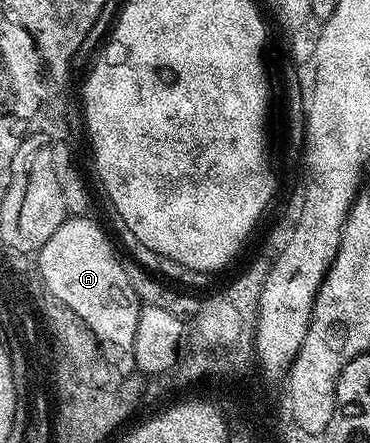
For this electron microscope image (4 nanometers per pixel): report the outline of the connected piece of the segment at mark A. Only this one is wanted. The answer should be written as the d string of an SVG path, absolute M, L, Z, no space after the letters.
M71 215L53 231L49 243L38 250L37 264L39 272L47 277L49 291L54 291L57 299L67 301L71 309L79 309L99 337L115 341L115 345L133 345L141 302L133 291L133 283L129 283L127 265L119 262L113 241L112 245L106 231L91 215Z

